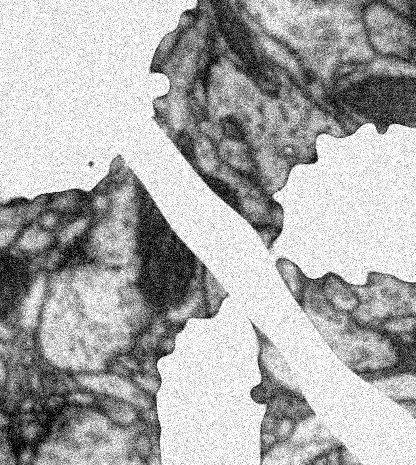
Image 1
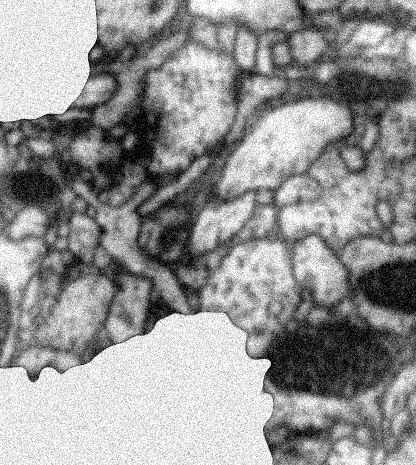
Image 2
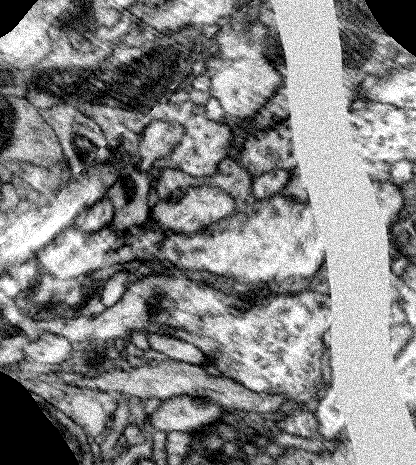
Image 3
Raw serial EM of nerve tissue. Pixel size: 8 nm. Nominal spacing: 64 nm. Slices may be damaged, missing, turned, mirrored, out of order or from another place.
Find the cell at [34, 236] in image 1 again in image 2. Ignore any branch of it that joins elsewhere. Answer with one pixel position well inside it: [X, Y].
[32, 222]

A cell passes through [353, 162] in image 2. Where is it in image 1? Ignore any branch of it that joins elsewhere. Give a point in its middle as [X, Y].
[407, 324]

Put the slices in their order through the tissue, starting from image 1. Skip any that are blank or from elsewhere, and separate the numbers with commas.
1, 2, 3

